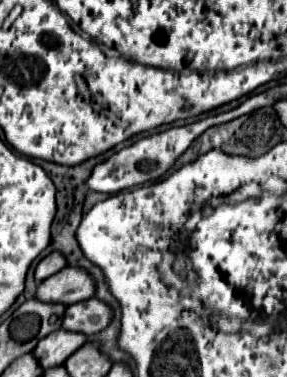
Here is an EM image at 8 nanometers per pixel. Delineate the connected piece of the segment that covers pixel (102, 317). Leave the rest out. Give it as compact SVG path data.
M89 298L67 308L63 318L63 328L91 336L105 330L111 318L113 318L113 310L109 304L105 304L99 298Z

